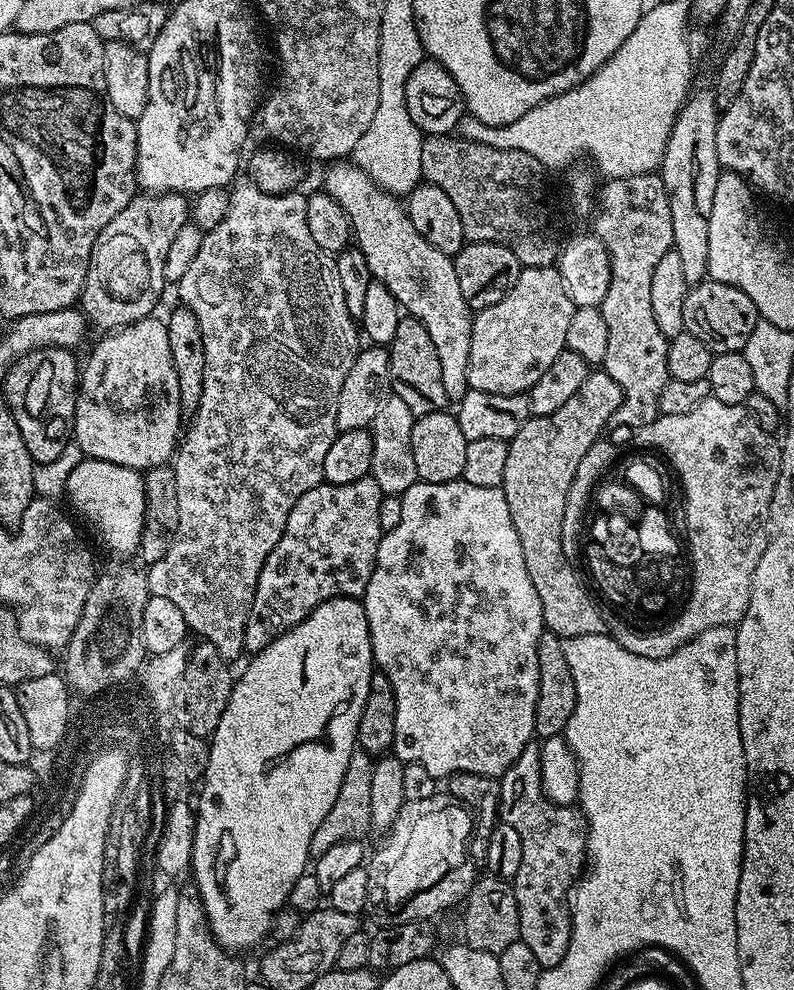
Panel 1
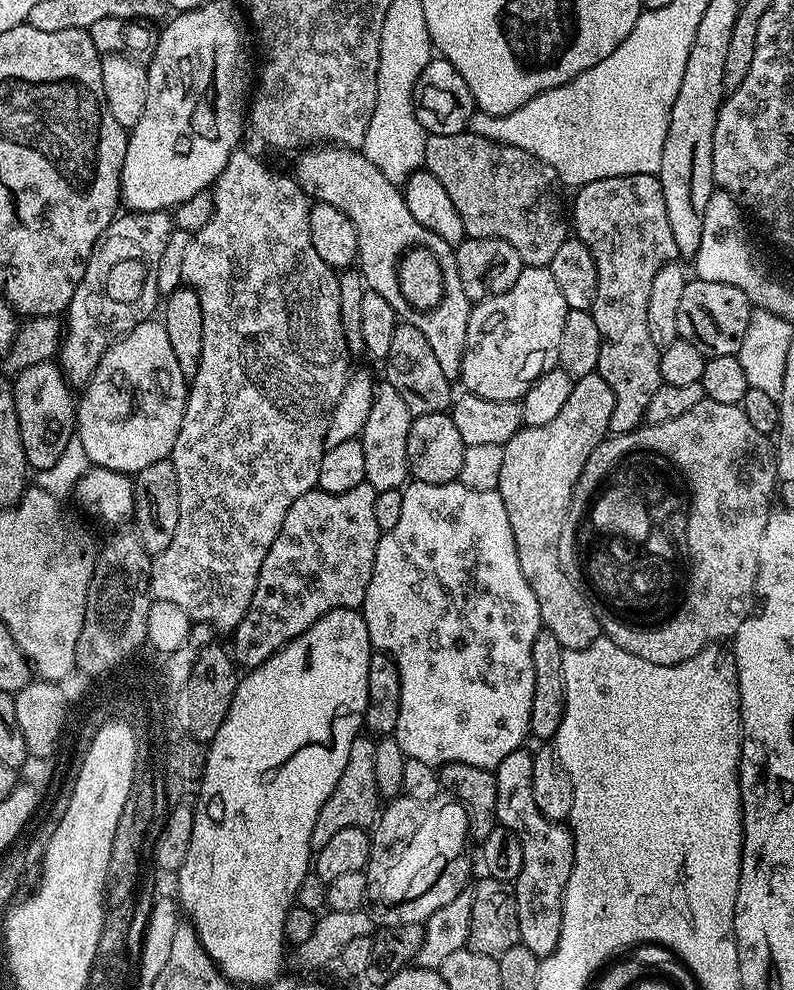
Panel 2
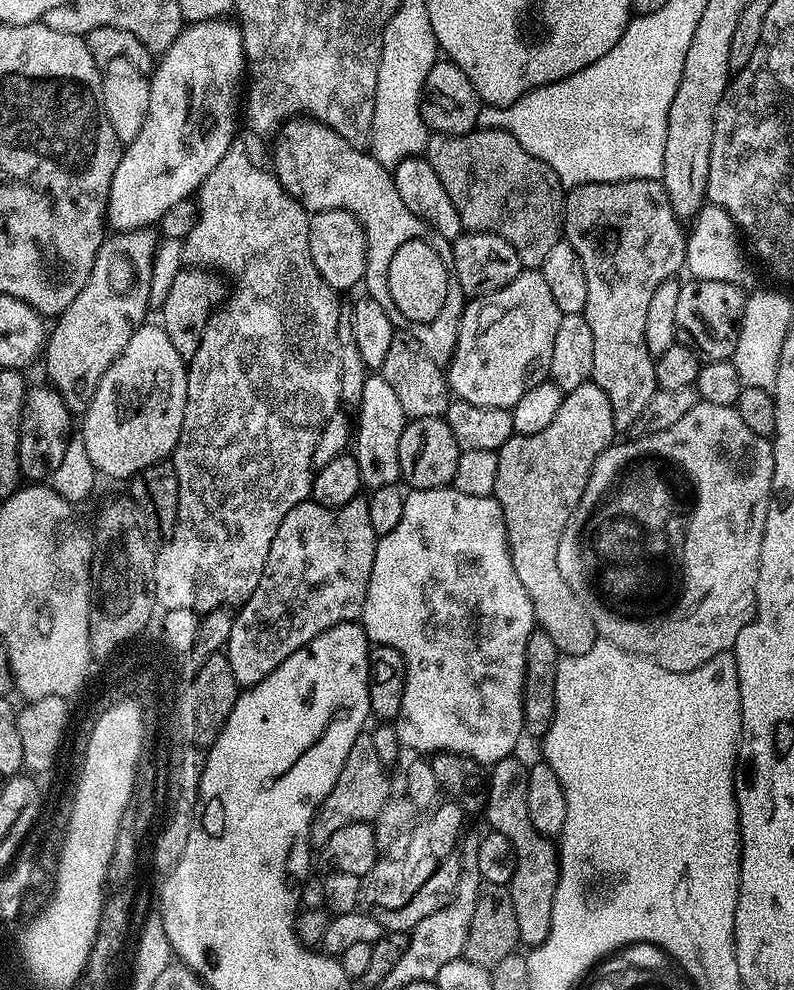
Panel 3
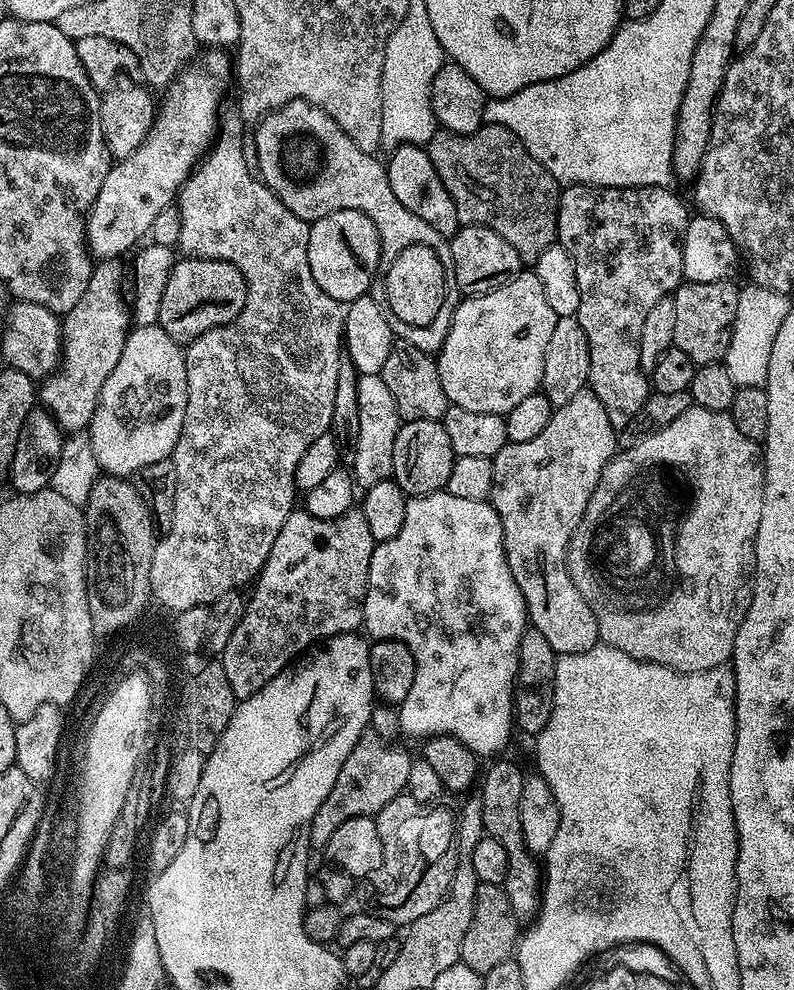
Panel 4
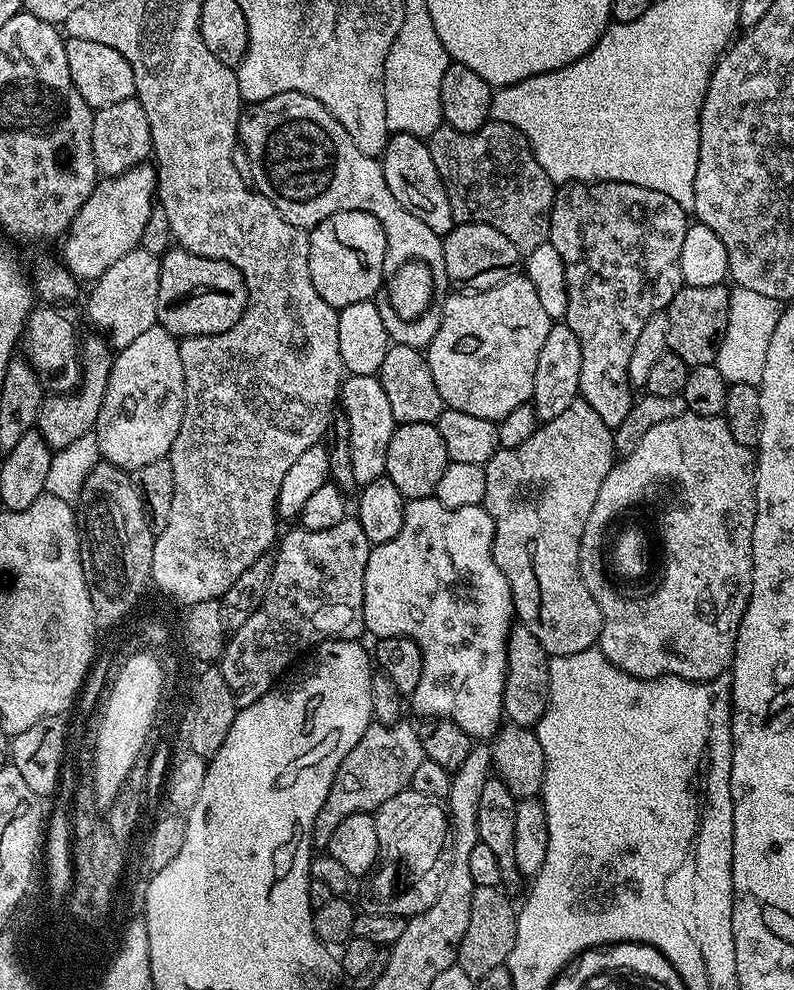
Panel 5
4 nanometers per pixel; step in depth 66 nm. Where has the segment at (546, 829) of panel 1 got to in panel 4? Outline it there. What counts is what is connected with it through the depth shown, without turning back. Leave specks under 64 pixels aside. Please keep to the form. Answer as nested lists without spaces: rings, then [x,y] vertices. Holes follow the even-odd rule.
[[[499,760],[492,762],[497,764],[492,764],[489,768],[487,765],[478,784],[478,795],[482,802],[482,822],[485,833],[502,842],[502,847],[506,850],[506,858],[510,858],[510,867],[506,870],[506,882],[502,887],[506,898],[510,898],[510,910],[514,910],[517,921],[527,926],[535,920],[536,913],[540,911],[542,868],[537,857],[533,856],[525,846],[518,822],[525,773],[520,773],[518,765],[511,764],[508,760]]]

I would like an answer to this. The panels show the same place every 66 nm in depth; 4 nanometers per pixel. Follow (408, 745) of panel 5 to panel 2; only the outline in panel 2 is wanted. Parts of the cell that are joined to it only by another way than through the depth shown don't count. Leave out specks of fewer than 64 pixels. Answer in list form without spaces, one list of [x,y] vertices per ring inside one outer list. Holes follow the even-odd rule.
[[[361,734],[350,746],[350,758],[346,758],[346,767],[342,770],[342,778],[338,778],[338,786],[334,786],[334,794],[326,798],[322,810],[318,810],[318,822],[314,822],[312,831],[312,847],[319,850],[334,838],[341,830],[351,828],[371,829],[380,818],[382,797],[374,782],[374,750],[376,740],[371,735]]]

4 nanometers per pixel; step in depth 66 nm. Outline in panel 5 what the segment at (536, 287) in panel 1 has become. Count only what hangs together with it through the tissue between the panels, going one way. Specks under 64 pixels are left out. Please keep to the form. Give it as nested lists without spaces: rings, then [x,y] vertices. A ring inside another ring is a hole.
[[[524,274],[512,276],[506,282],[494,286],[490,290],[482,290],[481,292],[453,291],[444,300],[438,334],[434,334],[434,338],[428,343],[426,349],[430,374],[434,374],[434,386],[438,386],[438,394],[442,394],[445,405],[454,410],[462,410],[462,414],[474,414],[477,418],[486,418],[498,422],[506,414],[510,414],[510,410],[529,403],[534,390],[534,366],[538,366],[538,353],[541,352],[542,345],[546,342],[546,334],[550,334],[553,323],[554,321],[546,314],[542,301],[538,299],[538,293],[534,291],[534,282],[530,282],[527,275]]]

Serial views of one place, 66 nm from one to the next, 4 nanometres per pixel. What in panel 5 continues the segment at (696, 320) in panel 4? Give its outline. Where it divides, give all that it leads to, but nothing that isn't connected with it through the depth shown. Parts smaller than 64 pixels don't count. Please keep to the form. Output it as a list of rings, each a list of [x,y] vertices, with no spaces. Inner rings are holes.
[[[724,284],[680,288],[666,309],[670,322],[668,351],[678,354],[678,358],[682,358],[689,368],[715,364],[720,343],[726,334],[730,300],[731,291]]]

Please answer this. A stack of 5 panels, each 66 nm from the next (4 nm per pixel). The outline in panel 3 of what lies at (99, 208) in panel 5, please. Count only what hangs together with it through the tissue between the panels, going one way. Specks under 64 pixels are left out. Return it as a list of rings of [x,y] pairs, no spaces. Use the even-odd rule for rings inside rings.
[[[231,19],[207,20],[206,22],[198,22],[197,24],[188,24],[181,28],[178,38],[162,53],[158,63],[155,65],[154,71],[151,73],[150,110],[146,110],[146,122],[142,122],[142,130],[138,130],[138,138],[127,141],[126,147],[120,153],[118,170],[114,170],[114,178],[112,179],[110,194],[108,195],[106,224],[109,229],[123,234],[125,232],[133,232],[139,228],[152,228],[159,225],[162,214],[166,214],[166,210],[170,210],[170,206],[175,206],[177,202],[187,200],[193,194],[199,193],[202,182],[208,177],[210,170],[214,170],[214,166],[218,166],[218,162],[222,162],[226,150],[232,148],[234,141],[237,139],[236,116],[238,120],[238,100],[236,104],[236,95],[239,92],[241,95],[242,81],[245,79],[245,76],[246,65],[244,63],[242,34],[239,27]]]

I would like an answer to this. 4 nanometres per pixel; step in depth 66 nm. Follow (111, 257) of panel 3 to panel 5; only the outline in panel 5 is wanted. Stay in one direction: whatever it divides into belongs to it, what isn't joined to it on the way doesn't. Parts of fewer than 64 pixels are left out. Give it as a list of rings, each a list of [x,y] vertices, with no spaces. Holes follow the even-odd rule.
[[[103,335],[83,337],[80,345],[80,387],[74,392],[45,395],[42,406],[38,410],[36,428],[42,438],[53,450],[70,446],[82,434],[93,431],[98,422],[98,414],[102,410],[102,398],[106,394],[106,386],[110,382],[110,370],[114,359],[113,349]]]

